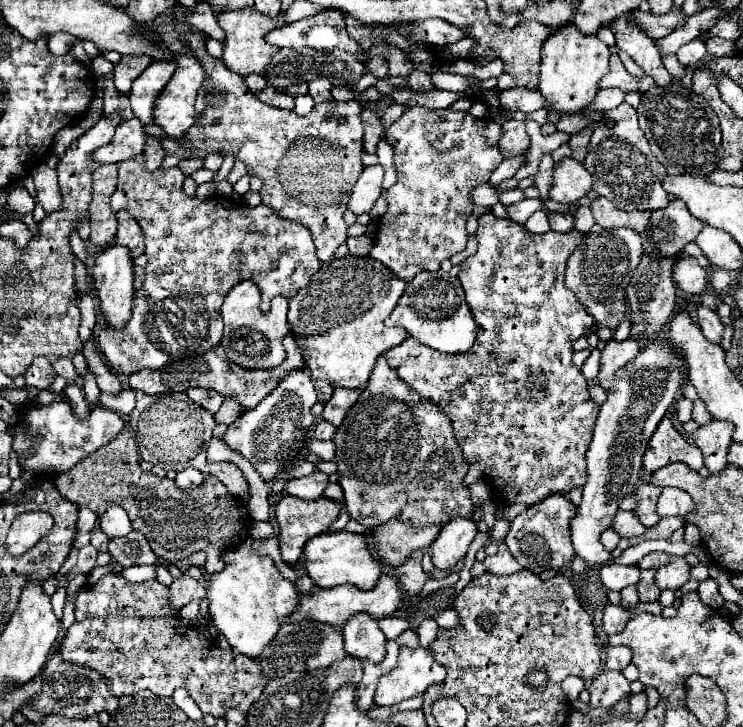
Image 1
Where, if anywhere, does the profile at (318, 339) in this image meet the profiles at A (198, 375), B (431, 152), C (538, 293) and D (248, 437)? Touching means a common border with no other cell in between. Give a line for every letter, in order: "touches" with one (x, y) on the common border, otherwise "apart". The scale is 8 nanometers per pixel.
A: touches (299, 349)
B: touches (388, 268)
C: touches (397, 344)
D: touches (313, 382)

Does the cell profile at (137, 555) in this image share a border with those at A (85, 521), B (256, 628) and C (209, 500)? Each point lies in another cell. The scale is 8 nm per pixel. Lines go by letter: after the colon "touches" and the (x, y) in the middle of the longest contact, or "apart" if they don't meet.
A: apart
B: apart
C: touches (147, 542)

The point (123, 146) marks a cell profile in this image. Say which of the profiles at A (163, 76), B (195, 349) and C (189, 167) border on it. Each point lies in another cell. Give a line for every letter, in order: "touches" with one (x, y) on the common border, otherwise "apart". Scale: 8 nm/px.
A: touches (139, 118)
B: touches (129, 158)
C: apart

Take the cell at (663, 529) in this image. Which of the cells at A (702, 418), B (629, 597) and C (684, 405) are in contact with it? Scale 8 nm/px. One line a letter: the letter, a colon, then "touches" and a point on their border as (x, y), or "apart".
A: apart
B: apart
C: apart

